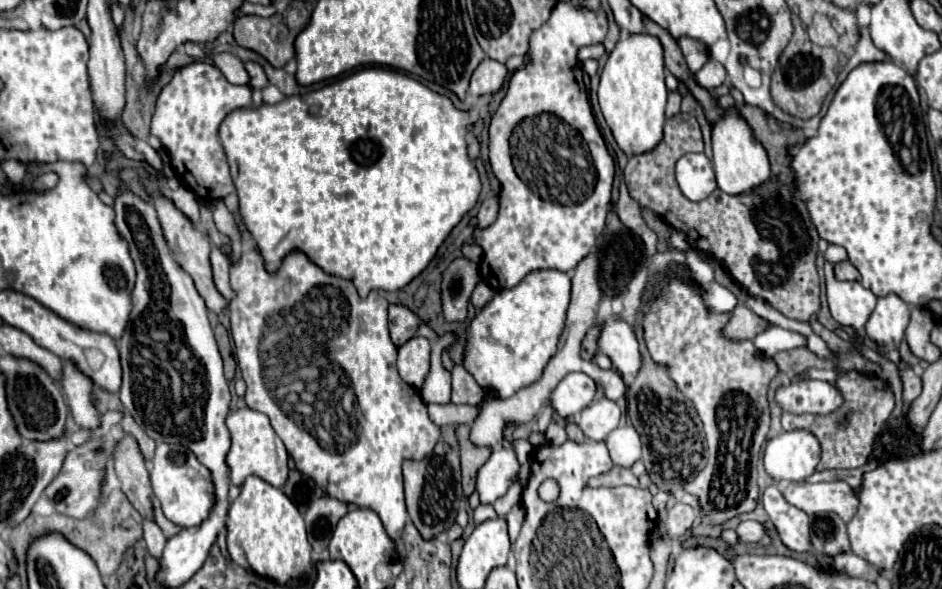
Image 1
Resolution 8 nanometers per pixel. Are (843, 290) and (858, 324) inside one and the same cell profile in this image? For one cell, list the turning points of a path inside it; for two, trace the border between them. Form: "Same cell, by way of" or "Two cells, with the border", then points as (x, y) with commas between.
Same cell, by way of (847, 313)

